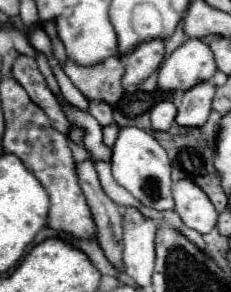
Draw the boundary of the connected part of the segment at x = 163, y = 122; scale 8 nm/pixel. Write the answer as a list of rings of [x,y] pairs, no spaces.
[[[171,101],[157,103],[157,105],[151,109],[151,127],[153,127],[155,131],[167,131],[167,129],[173,125],[175,115],[177,115],[177,107],[175,107]]]

